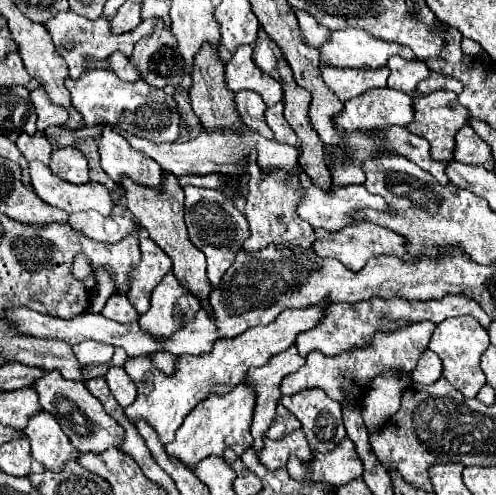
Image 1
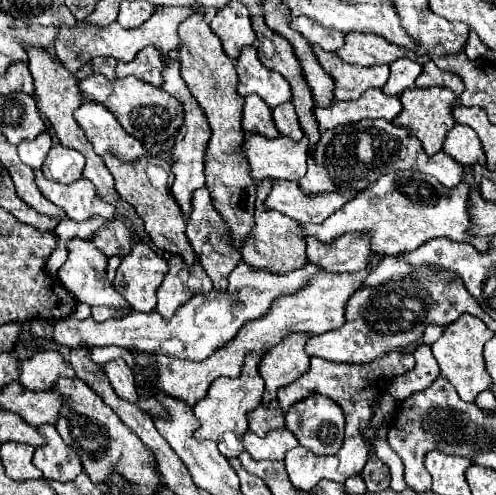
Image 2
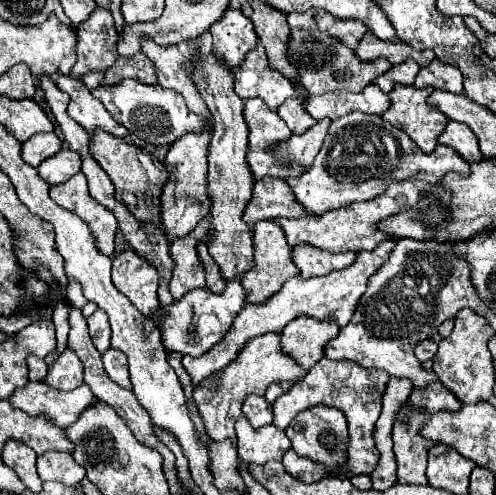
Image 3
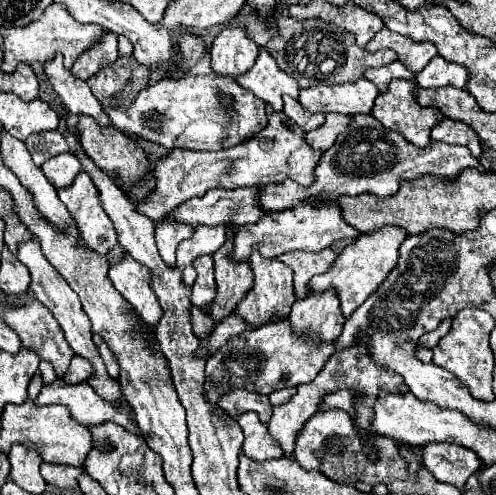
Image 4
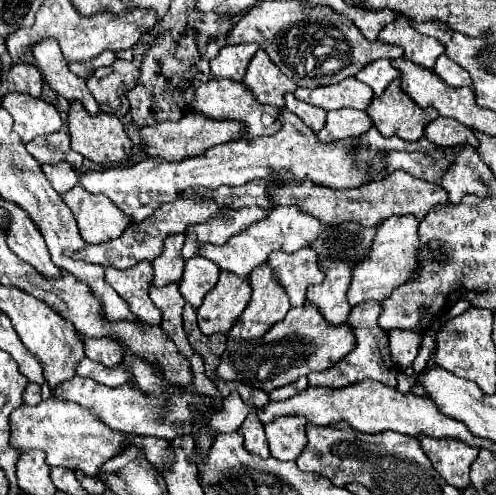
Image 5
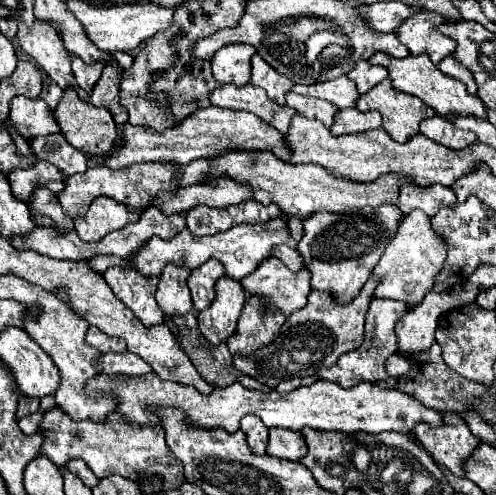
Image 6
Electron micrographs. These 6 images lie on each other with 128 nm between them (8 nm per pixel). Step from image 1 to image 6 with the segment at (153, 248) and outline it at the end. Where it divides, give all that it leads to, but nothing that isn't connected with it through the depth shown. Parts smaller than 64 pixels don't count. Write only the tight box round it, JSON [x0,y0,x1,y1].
[102,268,164,326]

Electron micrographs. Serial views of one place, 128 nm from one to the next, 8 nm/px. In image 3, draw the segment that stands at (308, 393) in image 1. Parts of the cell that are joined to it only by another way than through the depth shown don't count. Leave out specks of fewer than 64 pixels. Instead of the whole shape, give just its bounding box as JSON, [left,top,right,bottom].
[286,408,348,472]

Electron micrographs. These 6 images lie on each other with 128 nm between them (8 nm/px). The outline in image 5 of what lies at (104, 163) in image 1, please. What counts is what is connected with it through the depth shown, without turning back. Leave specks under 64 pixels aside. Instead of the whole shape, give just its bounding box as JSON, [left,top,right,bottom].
[30,38,100,114]

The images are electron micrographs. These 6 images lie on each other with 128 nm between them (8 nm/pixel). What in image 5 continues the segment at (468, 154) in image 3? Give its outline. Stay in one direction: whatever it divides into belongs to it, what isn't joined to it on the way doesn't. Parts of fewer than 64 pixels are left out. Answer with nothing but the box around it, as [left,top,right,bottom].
[424,116,478,146]

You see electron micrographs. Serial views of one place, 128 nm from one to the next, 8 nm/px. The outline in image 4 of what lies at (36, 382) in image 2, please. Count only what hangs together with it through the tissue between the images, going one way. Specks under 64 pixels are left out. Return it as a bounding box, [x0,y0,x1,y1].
[64,356,94,384]

